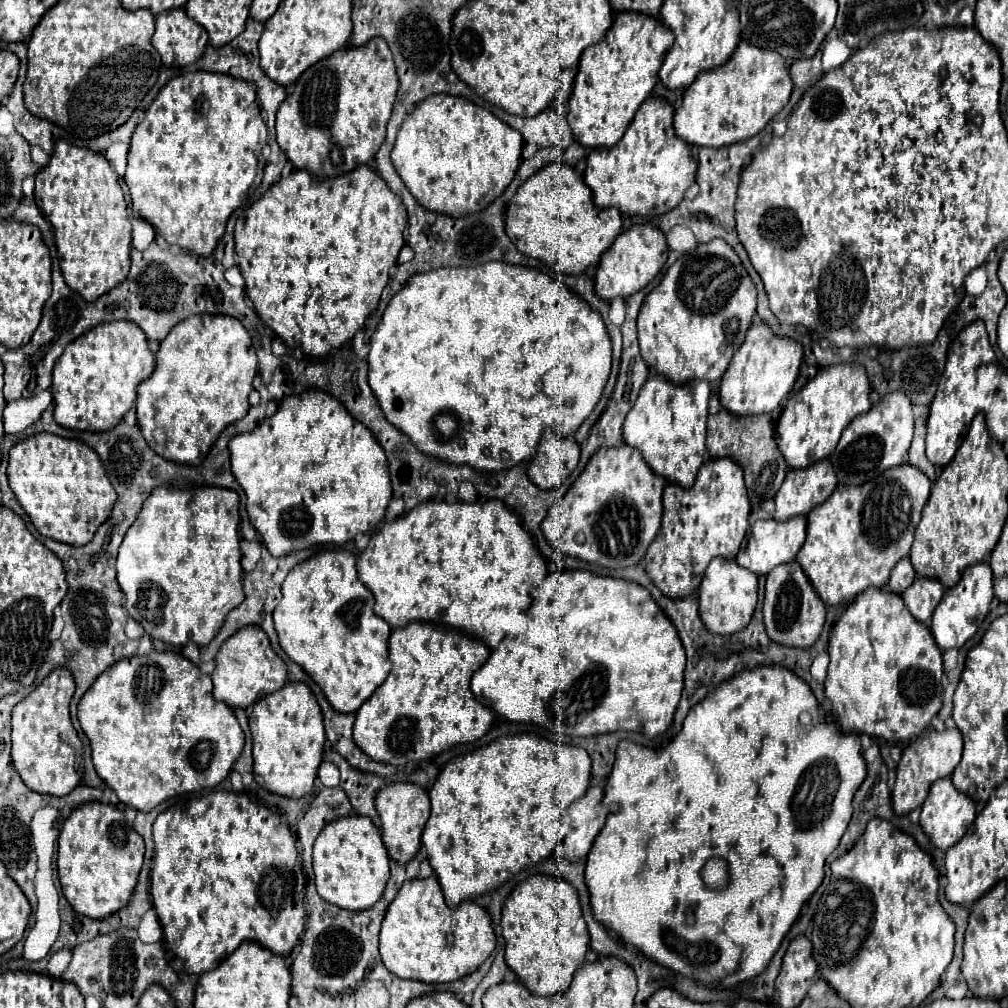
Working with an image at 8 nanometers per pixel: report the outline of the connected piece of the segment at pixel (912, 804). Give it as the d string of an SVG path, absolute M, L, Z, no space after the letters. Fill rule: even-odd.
M956 727L944 729L944 731L930 729L922 737L918 737L914 743L910 743L904 749L898 769L896 769L896 783L892 789L894 813L908 815L910 811L918 809L924 803L930 785L940 777L948 777L958 765L960 757L962 757L962 733Z

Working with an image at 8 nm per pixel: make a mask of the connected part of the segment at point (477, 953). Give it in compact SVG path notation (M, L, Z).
M432 875L428 879L406 881L396 899L388 905L382 931L380 931L380 955L384 965L402 979L418 979L424 983L450 983L468 973L474 973L494 951L496 935L492 927L492 917L476 905L474 901L462 901L458 907L448 907L440 889L438 879Z

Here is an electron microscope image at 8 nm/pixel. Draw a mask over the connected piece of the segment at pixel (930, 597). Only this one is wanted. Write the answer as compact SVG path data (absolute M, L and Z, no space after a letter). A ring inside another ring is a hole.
M916 577L916 581L902 593L902 599L914 619L928 625L936 605L944 595L944 585L934 577Z

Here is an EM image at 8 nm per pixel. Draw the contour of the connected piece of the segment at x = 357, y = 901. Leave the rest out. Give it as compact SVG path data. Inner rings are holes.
M344 817L326 825L314 843L314 875L318 883L318 895L346 911L370 909L382 895L388 871L388 851L384 847L380 831L370 817Z

